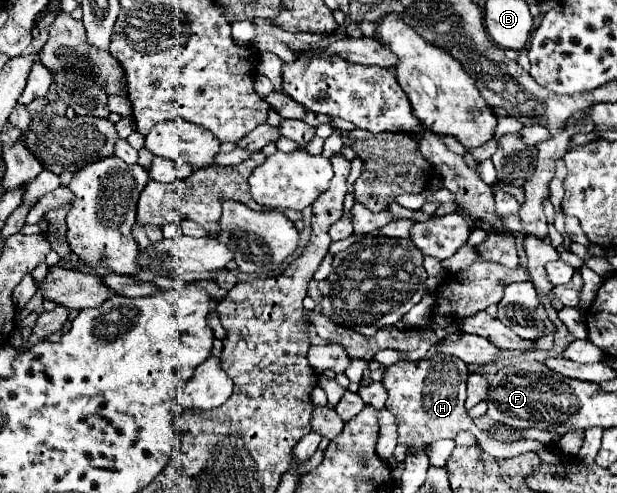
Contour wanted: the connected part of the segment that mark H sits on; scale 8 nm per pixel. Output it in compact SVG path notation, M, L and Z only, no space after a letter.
M451 355L424 358L417 363L397 361L387 367L381 383L387 389L387 403L397 421L399 445L409 449L425 449L439 439L453 439L459 431L471 431L479 435L473 419L467 417L465 409L465 383L469 376L468 366Z

